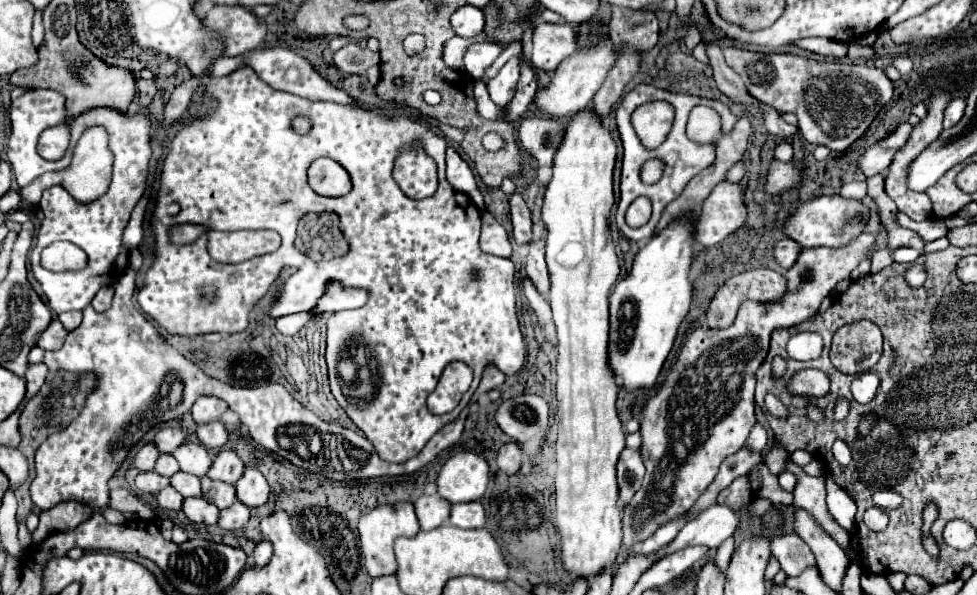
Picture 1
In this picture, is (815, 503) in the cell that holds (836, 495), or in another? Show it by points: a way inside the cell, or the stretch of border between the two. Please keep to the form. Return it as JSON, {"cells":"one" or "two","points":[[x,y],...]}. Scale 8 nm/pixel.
{"cells":"two","points":[[825,476],[828,510],[847,532],[854,535]]}

